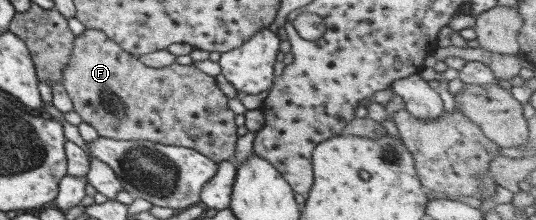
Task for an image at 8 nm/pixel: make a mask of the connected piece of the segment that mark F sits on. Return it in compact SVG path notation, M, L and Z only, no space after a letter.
M86 29L73 39L71 50L69 51L68 61L64 69L61 71L61 81L63 88L66 90L70 101L72 102L72 110L80 117L81 122L92 126L99 137L115 140L152 140L152 143L161 143L166 145L175 145L180 147L192 148L194 151L201 152L204 157L212 161L224 162L230 161L232 165L237 166L239 163L235 160L235 143L236 125L234 124L234 113L228 109L227 97L222 94L220 89L214 82L214 77L199 71L192 63L189 65L179 65L174 62L172 65L161 68L146 67L133 54L124 51L114 40L108 39L100 30Z

